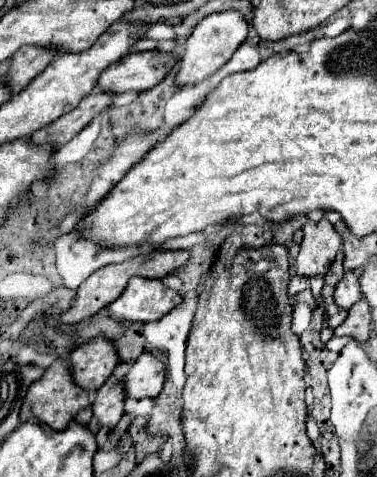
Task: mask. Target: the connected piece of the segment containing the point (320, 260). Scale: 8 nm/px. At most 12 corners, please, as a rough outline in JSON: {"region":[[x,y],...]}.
{"region":[[323,217],[303,225],[297,273],[329,271],[341,237]]}

